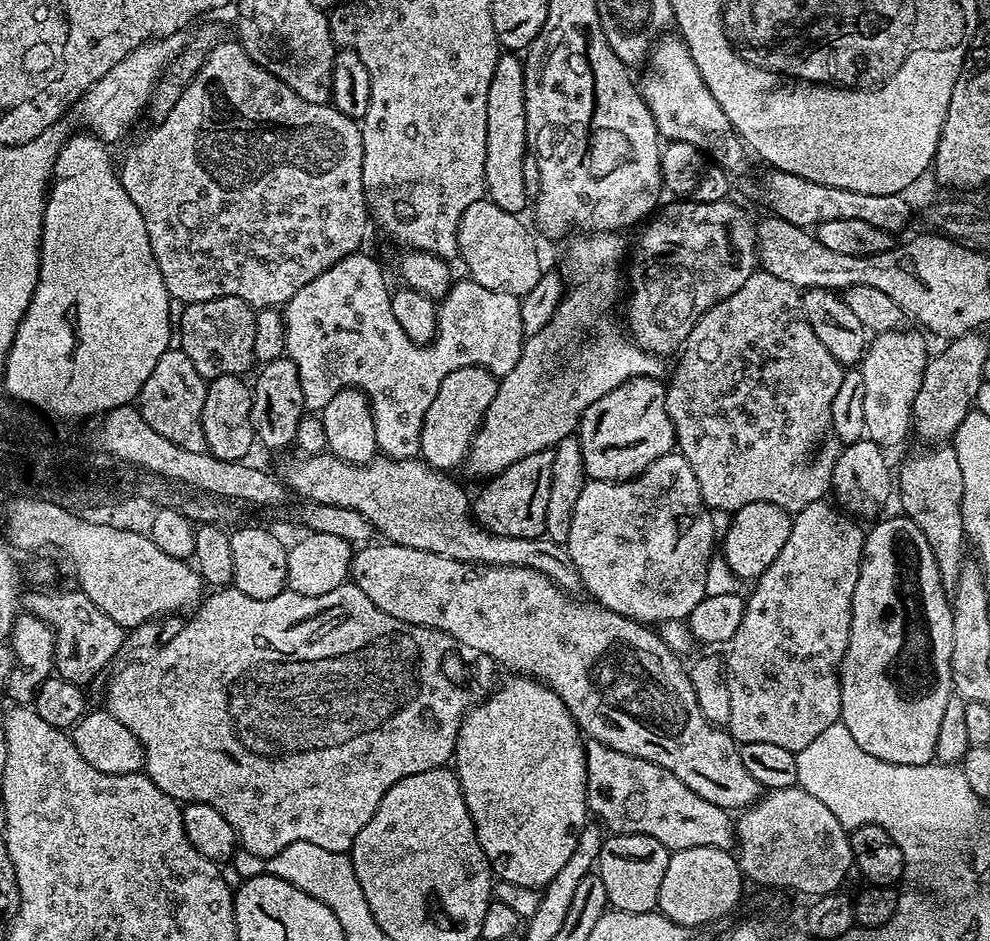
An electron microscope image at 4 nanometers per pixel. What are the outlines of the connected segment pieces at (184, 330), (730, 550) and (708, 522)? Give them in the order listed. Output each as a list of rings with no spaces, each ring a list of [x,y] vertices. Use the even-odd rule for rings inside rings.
[[[223,296],[206,302],[185,304],[182,311],[184,313],[181,314],[180,320],[178,316],[178,347],[186,354],[186,358],[190,358],[190,362],[194,362],[194,370],[198,370],[200,377],[206,382],[217,380],[219,376],[243,377],[244,371],[256,360],[254,354],[256,312],[250,305],[242,302],[242,298]]]
[[[750,502],[750,506],[731,513],[728,528],[722,533],[722,555],[730,570],[734,570],[737,581],[754,582],[778,558],[782,546],[786,546],[786,538],[790,538],[792,518],[793,513],[770,502]]]
[[[673,450],[658,462],[650,462],[645,472],[639,472],[632,480],[588,480],[570,518],[566,551],[578,570],[583,591],[588,591],[587,595],[603,608],[649,626],[659,626],[667,620],[687,621],[694,606],[706,596],[706,570],[718,548],[712,518],[690,462],[680,451]]]

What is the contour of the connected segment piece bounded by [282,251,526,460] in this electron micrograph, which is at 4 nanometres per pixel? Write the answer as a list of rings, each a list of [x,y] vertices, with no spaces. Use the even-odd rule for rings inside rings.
[[[358,251],[342,258],[337,264],[330,266],[322,274],[318,274],[318,278],[314,278],[314,282],[306,282],[306,286],[302,286],[302,290],[298,290],[298,294],[294,294],[294,298],[290,298],[288,303],[283,305],[282,315],[286,326],[286,355],[298,368],[298,378],[302,380],[304,407],[309,413],[316,414],[323,410],[326,402],[337,390],[343,387],[356,388],[368,397],[368,405],[372,408],[377,449],[387,459],[410,460],[420,451],[420,431],[422,430],[422,422],[426,418],[426,410],[430,410],[430,402],[434,402],[434,394],[438,394],[438,386],[442,386],[442,378],[446,378],[446,374],[454,374],[454,370],[462,370],[466,366],[478,366],[485,368],[490,375],[499,378],[510,374],[510,370],[514,370],[514,366],[518,366],[518,358],[522,354],[526,339],[523,332],[522,316],[519,313],[521,297],[509,296],[502,291],[484,288],[469,278],[463,278],[462,281],[459,279],[453,283],[452,289],[445,294],[444,299],[439,301],[436,309],[436,336],[432,339],[432,343],[416,344],[410,338],[406,338],[398,318],[394,318],[390,287],[388,288],[387,282],[384,281],[384,272],[380,269],[379,262],[372,256],[364,255],[363,251]]]

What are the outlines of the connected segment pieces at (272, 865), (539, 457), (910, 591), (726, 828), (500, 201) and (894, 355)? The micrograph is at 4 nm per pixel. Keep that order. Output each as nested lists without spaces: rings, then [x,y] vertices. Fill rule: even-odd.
[[[294,842],[286,846],[277,856],[255,856],[249,852],[237,851],[234,865],[240,878],[249,880],[255,876],[277,876],[310,894],[310,898],[318,898],[326,906],[332,900],[366,900],[362,894],[362,886],[358,886],[358,874],[354,874],[351,855],[334,850],[322,850],[322,846],[314,846],[314,842]]]
[[[551,448],[527,458],[518,458],[514,466],[506,466],[497,476],[491,477],[488,484],[474,496],[474,515],[476,523],[497,532],[499,536],[530,538],[535,540],[545,535],[546,502],[550,502],[550,482],[554,454]]]
[[[903,514],[882,519],[877,519],[864,537],[864,557],[852,599],[848,649],[840,663],[839,723],[850,730],[850,738],[866,754],[898,766],[922,766],[936,760],[938,725],[946,711],[946,698],[954,695],[950,670],[950,650],[954,646],[952,602],[942,586],[938,562],[930,554],[926,534]]]
[[[597,740],[585,743],[584,757],[588,771],[588,811],[609,833],[646,834],[650,838],[658,838],[658,842],[672,852],[698,846],[728,850],[735,845],[733,813],[722,806],[714,806],[714,802],[706,802],[706,798],[698,798],[698,794],[694,794],[694,790],[679,778],[674,778],[670,770],[662,770],[662,766],[630,754],[610,750],[610,746]]]
[[[501,54],[494,66],[490,94],[486,94],[486,178],[484,190],[495,206],[515,214],[529,207],[530,194],[526,190],[522,162],[529,151],[526,130],[526,90],[524,89],[524,62],[519,55]]]
[[[920,330],[904,331],[873,335],[858,368],[862,382],[866,382],[868,395],[862,406],[866,417],[864,434],[883,450],[898,447],[907,438],[908,432],[913,431],[914,396],[918,394],[918,386],[922,386],[922,374],[930,359],[928,344],[924,341],[925,333]]]

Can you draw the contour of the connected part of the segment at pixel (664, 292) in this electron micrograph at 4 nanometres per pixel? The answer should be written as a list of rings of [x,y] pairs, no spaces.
[[[693,200],[673,201],[647,221],[646,227],[633,243],[628,267],[630,286],[634,290],[626,308],[629,335],[640,348],[659,356],[672,355],[683,345],[694,323],[718,301],[734,294],[746,284],[759,265],[759,244],[756,222],[742,208],[730,200],[698,203]]]

